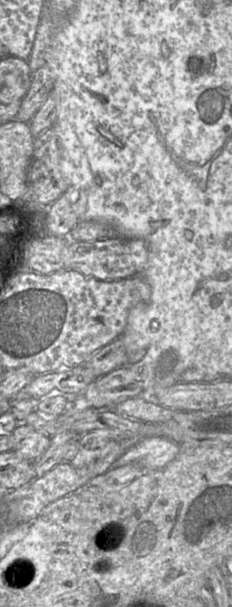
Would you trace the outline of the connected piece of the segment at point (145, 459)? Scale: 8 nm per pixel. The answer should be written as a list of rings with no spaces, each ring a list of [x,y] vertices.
[[[149,436],[130,447],[113,466],[136,463],[147,470],[157,470],[174,460],[180,450],[181,446],[168,438]]]

